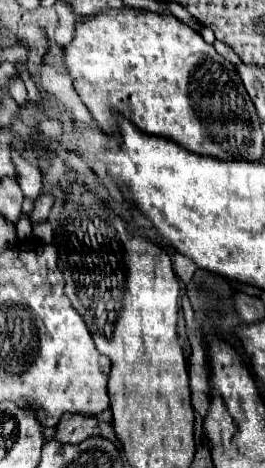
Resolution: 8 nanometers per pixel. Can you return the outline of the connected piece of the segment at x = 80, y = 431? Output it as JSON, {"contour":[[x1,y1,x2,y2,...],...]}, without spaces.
{"contour":[[64,413,58,427,56,427,58,431,52,439,78,445,80,441,84,441,86,437,90,437,94,433,96,425,98,425,98,417,80,415,80,413]]}

